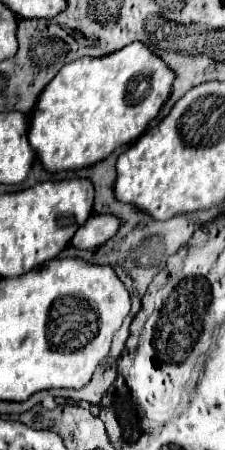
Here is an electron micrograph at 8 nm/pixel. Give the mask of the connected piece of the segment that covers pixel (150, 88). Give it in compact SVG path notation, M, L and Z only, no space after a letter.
M131 43L105 57L81 57L65 65L39 95L31 115L29 143L37 151L43 167L51 173L95 165L109 157L117 147L133 143L143 135L147 125L159 115L163 103L167 101L173 81L173 69L169 69L165 61L153 55L143 43Z

